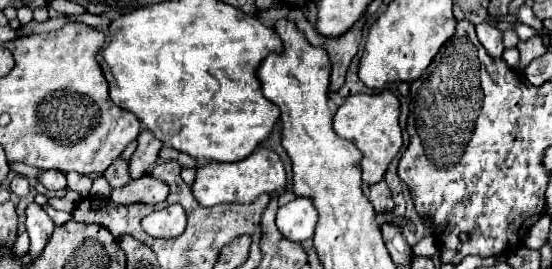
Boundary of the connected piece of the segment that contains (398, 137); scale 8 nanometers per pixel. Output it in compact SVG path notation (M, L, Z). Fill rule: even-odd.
M382 90L380 94L354 94L344 100L344 104L334 114L334 132L350 142L362 152L362 180L366 184L376 184L384 178L384 172L392 158L402 148L402 130L398 126L400 102L390 90Z

